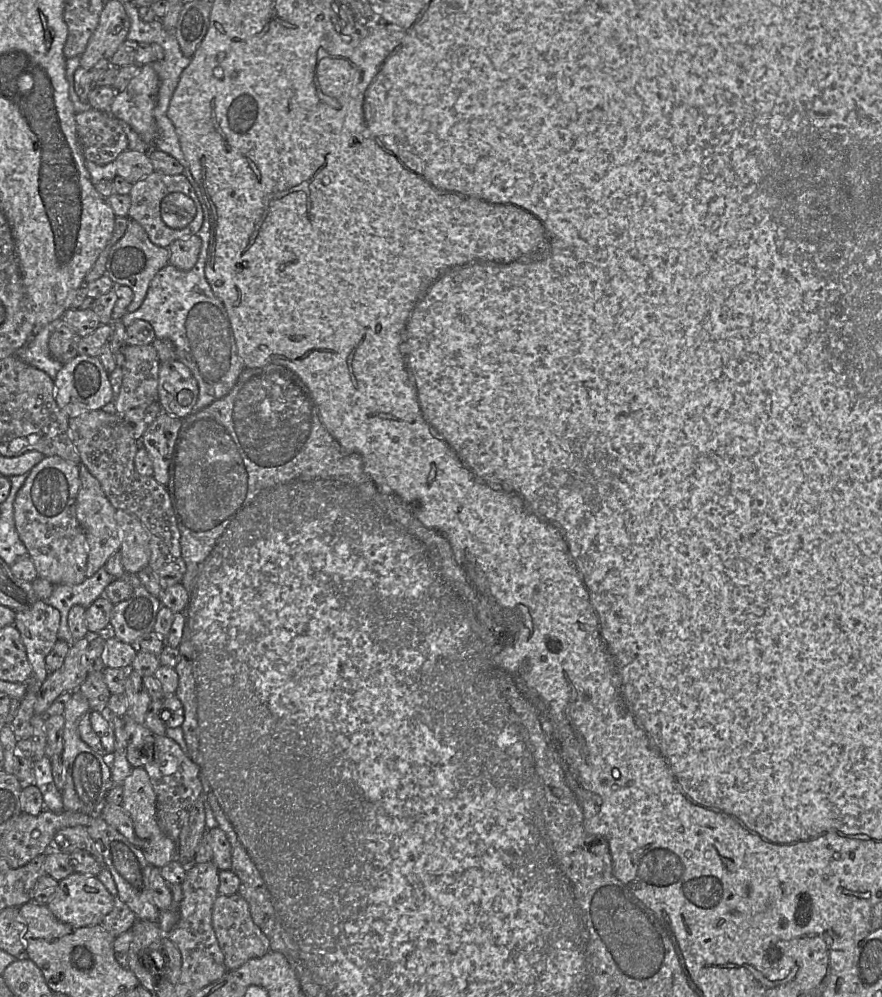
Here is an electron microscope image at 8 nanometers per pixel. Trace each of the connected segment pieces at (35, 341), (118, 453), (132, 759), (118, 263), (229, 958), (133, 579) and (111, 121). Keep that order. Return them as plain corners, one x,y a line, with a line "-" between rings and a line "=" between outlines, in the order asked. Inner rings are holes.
59,320
53,321
42,328
14,354
23,362
45,372
51,379
55,379
63,364
55,360
48,347
49,337
58,327
=
103,410
83,412
68,419
71,439
81,463
99,481
104,494
115,509
139,518
150,537
149,567
162,589
182,583
186,564
181,554
180,530
171,497
165,486
153,476
142,476
135,468
135,456
141,447
123,415
=
123,716
127,735
127,760
134,767
143,767
148,761
153,761
147,755
154,744
154,734
145,725
138,724
130,716
=
129,219
125,234
113,245
106,263
106,275
115,285
125,285
132,289
133,300
129,304
129,313
142,305
154,276
169,263
170,252
167,247
152,243
144,228
135,220
=
239,894
218,895
212,909
212,926
224,954
227,971
239,968
250,959
259,958
270,950
267,936
253,922
247,901
=
125,574
120,579
124,579
131,584
133,593
127,600
113,606
108,633
122,642
135,645
138,640
154,631
157,614
162,604
158,597
151,595
145,589
136,574
=
90,108
77,113
75,119
79,145
86,160
105,165
128,150
121,120
110,112

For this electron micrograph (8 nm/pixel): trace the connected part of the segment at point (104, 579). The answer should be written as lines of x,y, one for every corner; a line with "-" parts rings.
102,567
92,577
86,578
80,584
54,585
51,596
43,601
60,612
60,625
57,633
59,640
70,645
74,642
68,626
70,609
75,605
87,609
97,598
103,596
105,588
114,580
115,577

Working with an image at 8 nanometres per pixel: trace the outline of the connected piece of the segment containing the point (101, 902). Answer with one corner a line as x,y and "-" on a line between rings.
72,873
58,882
57,889
47,903
47,908
61,922
74,927
101,925
114,906
114,897
98,877

